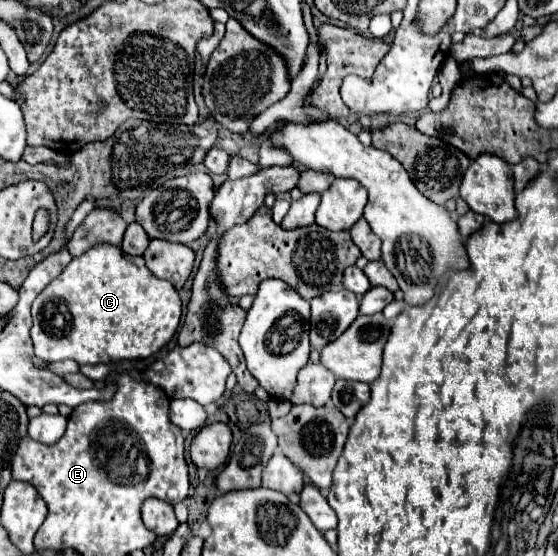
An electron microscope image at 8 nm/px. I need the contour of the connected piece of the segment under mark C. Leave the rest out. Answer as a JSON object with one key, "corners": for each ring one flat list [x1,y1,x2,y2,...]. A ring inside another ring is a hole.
{"corners":[[97,244,67,264,61,276,35,298,31,314,31,338,37,358,47,362,71,358,77,364,113,364,117,360,149,358,157,354,173,338,179,326,181,300,173,284,159,280,149,272,143,256,129,256,121,252,119,246]]}

